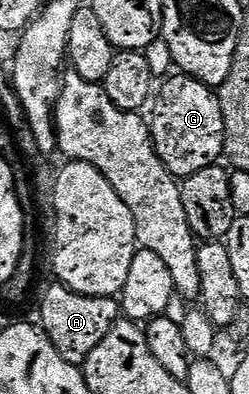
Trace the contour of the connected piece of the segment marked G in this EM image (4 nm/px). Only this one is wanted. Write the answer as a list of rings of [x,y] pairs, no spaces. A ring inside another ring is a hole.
[[[177,73],[174,79],[167,80],[162,87],[160,84],[156,99],[157,112],[154,113],[153,119],[151,118],[153,144],[157,156],[174,179],[189,179],[199,173],[199,169],[214,166],[226,154],[223,109],[214,88],[200,83],[198,79],[192,79],[189,75]]]

